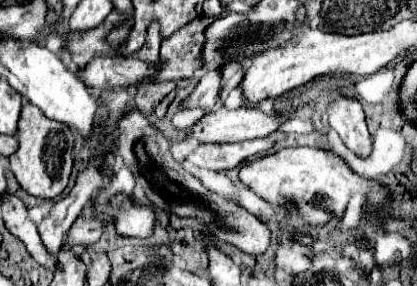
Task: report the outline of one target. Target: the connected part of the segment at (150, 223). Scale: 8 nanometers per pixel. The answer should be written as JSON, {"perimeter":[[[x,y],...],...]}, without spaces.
{"perimeter":[[[127,194],[113,196],[107,202],[105,214],[111,216],[117,236],[123,238],[149,238],[157,224],[153,206],[135,204],[135,200]]]}

